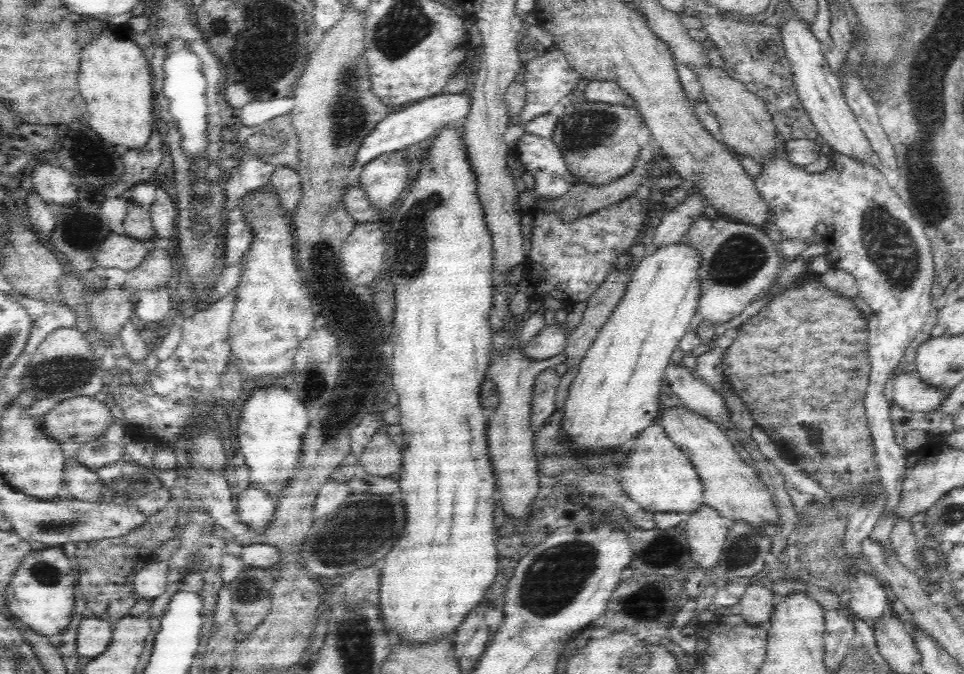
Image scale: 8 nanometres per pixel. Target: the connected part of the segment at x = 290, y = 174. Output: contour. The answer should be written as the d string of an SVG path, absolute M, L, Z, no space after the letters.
M279 166L272 168L270 174L271 186L277 193L279 204L290 214L299 203L302 196L300 177L294 167Z

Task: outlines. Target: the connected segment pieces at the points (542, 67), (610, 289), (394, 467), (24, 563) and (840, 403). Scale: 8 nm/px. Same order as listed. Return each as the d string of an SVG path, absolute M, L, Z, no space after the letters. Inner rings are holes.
M555 44L525 63L521 70L524 75L523 85L526 87L526 98L524 106L518 113L518 120L524 125L536 116L550 112L554 104L560 102L560 99L564 96L575 97L575 88L582 79L568 64L563 51L557 48Z
M616 268L606 276L606 280L587 298L587 307L582 320L568 336L564 352L566 352L566 366L574 368L581 361L595 342L598 333L612 316L618 302L622 300L626 286L630 282L630 268L625 273Z
M388 424L378 430L358 458L360 468L368 471L370 475L391 477L392 474L401 472L402 449L389 440L386 426Z
M60 546L33 550L27 557L22 558L6 587L4 595L7 610L42 636L62 634L72 618L74 601L78 594L74 586L76 576L70 560L60 550Z
M812 269L800 274L792 286L771 299L760 313L740 327L738 338L733 340L722 358L723 380L734 387L755 423L772 439L789 463L798 466L810 479L818 482L832 498L848 498L846 494L858 494L857 502L860 497L866 498L863 495L870 484L879 480L873 439L863 403L871 374L867 354L867 319L852 299L824 287L814 279L816 276Z

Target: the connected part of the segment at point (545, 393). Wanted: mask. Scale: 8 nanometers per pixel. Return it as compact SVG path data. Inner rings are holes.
M552 368L544 370L534 382L532 406L531 406L531 429L536 432L556 411L555 400L560 376Z

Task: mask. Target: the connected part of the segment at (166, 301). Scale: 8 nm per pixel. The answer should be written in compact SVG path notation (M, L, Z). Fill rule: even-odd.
M166 287L144 291L140 295L140 300L134 305L133 314L144 324L158 323L166 314L172 313L171 301L170 292Z

